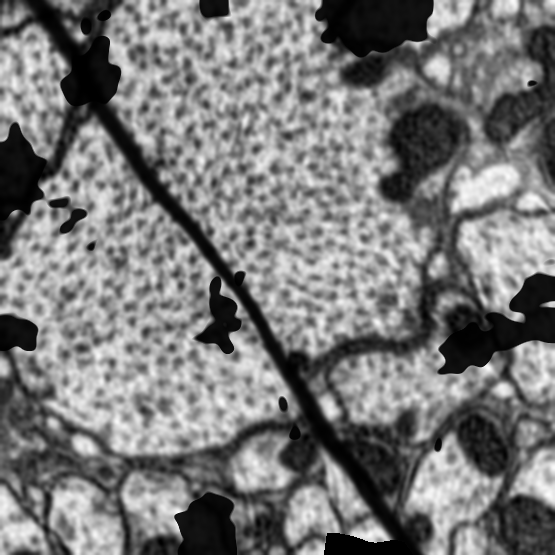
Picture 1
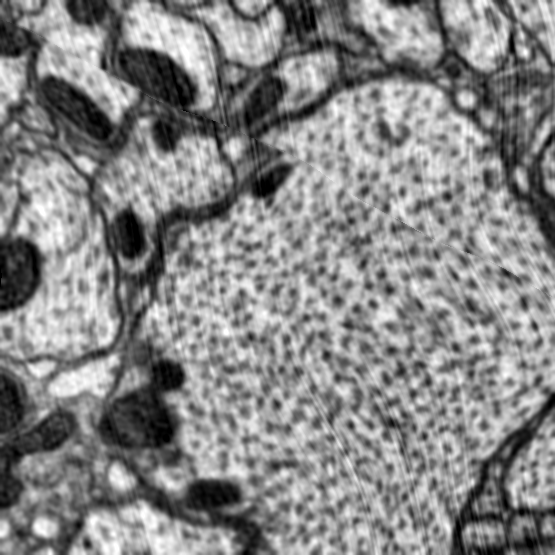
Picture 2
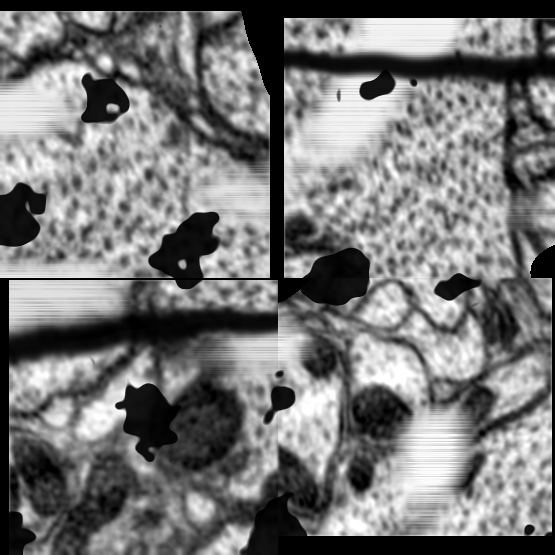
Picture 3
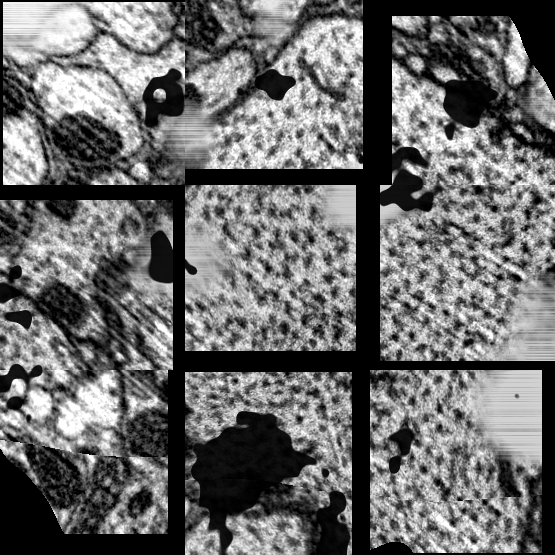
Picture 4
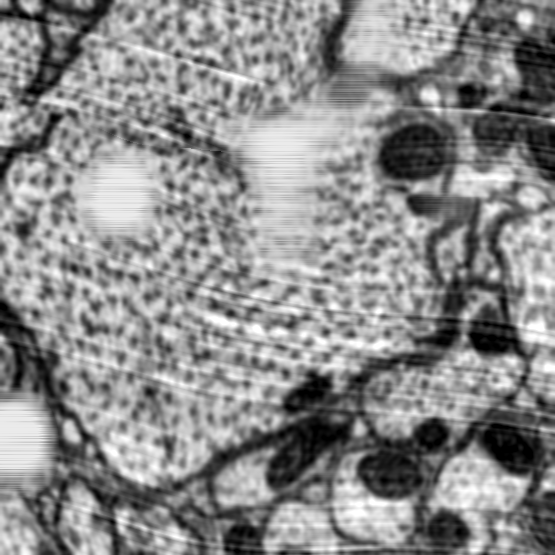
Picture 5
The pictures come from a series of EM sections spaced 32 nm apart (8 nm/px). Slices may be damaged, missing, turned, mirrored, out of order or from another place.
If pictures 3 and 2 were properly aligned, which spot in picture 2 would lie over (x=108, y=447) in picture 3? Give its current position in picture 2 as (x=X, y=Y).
(x=68, y=404)

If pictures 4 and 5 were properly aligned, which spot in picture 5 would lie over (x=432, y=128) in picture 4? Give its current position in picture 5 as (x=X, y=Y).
(x=101, y=381)

